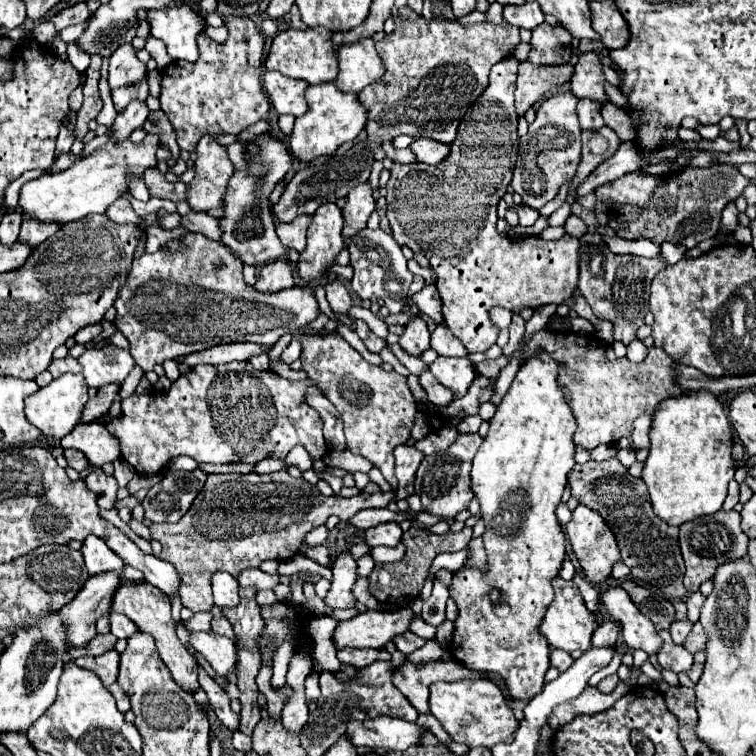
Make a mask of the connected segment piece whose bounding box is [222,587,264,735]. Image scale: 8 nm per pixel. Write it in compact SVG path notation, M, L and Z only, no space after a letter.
M240 587L240 603L232 609L224 607L224 615L228 617L234 635L236 635L236 649L238 649L238 665L236 665L237 686L240 689L240 731L246 735L252 735L258 719L260 719L260 707L258 707L258 685L256 685L256 676L262 666L261 656L258 655L258 641L264 631L264 619L262 619L262 607L256 603L256 589L254 587Z

